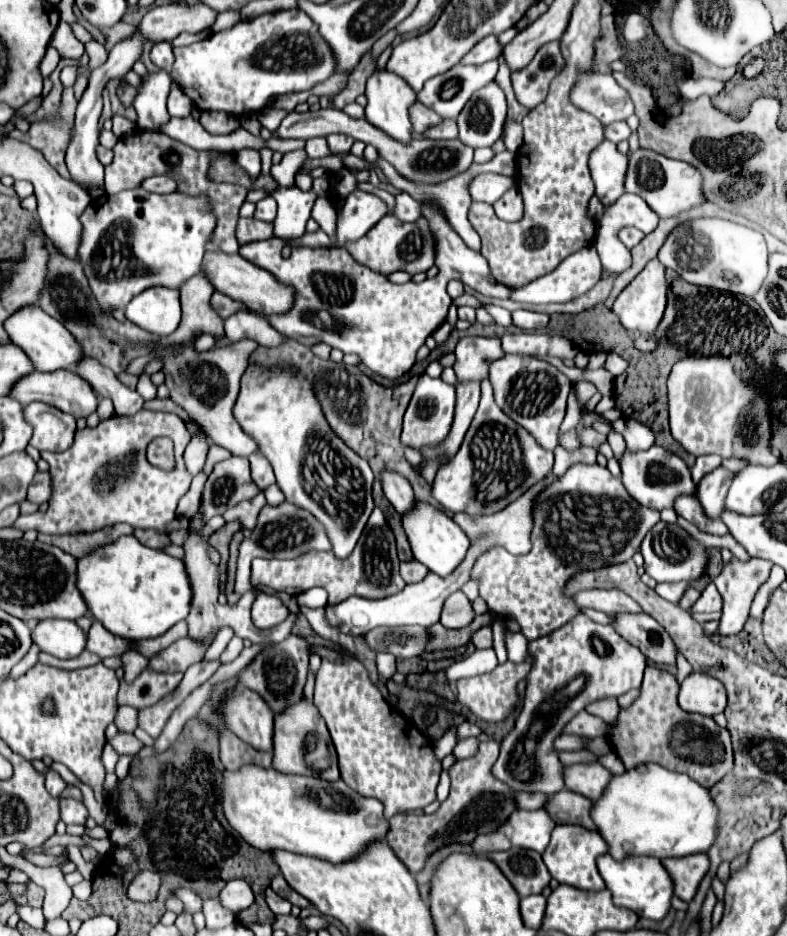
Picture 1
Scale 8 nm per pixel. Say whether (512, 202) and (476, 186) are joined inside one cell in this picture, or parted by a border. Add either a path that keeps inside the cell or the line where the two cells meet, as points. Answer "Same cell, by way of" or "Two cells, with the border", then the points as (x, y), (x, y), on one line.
Two cells, with the border (493, 205), (495, 204), (495, 202), (498, 202), (503, 197), (503, 194), (505, 194), (507, 190), (510, 190), (513, 187), (513, 184), (516, 182)

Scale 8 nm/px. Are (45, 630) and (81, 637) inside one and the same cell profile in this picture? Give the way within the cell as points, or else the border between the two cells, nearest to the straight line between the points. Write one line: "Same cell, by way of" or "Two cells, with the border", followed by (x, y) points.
Same cell, by way of (63, 638)

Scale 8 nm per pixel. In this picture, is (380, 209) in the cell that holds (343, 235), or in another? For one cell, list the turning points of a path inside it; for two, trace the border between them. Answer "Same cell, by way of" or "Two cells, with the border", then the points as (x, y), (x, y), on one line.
Same cell, by way of (361, 218)

